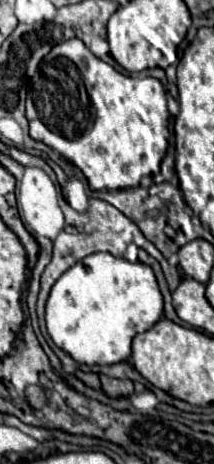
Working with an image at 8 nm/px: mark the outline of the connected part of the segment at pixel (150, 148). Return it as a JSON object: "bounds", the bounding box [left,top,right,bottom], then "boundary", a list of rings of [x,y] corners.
{"bounds":[26,38,168,190],"boundary":[[[80,38],[56,44],[40,62],[38,76],[26,98],[26,118],[30,122],[30,136],[44,142],[70,164],[74,164],[88,180],[90,190],[134,188],[142,176],[156,176],[160,162],[168,148],[168,120],[164,86],[156,78],[132,78],[120,74],[110,64],[96,58]]]}

